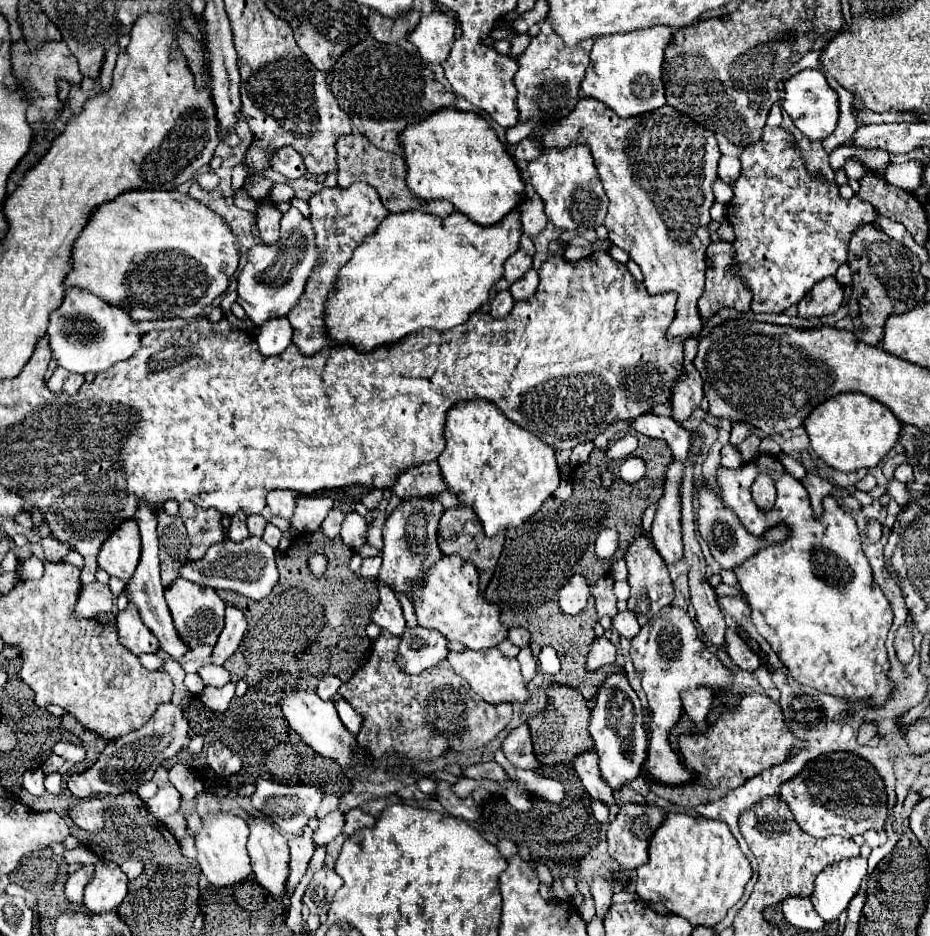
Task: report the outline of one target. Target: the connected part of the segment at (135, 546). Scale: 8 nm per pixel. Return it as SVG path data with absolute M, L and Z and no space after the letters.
M123 522L111 538L103 544L99 552L99 568L103 568L109 576L117 576L123 582L129 582L133 576L141 556L141 538L137 522Z

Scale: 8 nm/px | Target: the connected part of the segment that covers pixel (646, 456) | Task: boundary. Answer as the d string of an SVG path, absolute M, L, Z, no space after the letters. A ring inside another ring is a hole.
M635 434L635 436L639 436L637 458L641 458L647 464L645 476L633 484L627 484L621 478L617 478L611 490L605 490L601 486L599 472L595 468L615 470L619 462L607 458L605 454L607 448L595 448L589 454L587 462L577 464L573 468L571 472L573 494L569 500L559 502L555 498L547 498L543 506L539 508L539 512L533 514L523 526L507 530L507 542L505 542L503 554L485 590L485 596L491 602L499 604L503 624L507 624L509 628L523 626L529 630L531 650L535 658L539 656L543 646L553 646L557 650L561 660L561 670L551 680L579 690L585 696L585 700L593 700L597 696L597 690L601 688L609 672L613 674L613 670L597 670L597 672L585 670L585 658L595 640L593 626L599 620L593 600L581 614L567 616L559 610L557 590L575 572L581 572L583 576L587 576L589 584L595 584L599 578L607 576L613 560L623 558L629 546L629 540L639 536L645 508L661 498L663 474L667 464L671 462L671 450L667 442L663 440L649 438L643 434ZM605 528L615 528L621 536L619 548L611 560L601 560L595 556L597 534Z

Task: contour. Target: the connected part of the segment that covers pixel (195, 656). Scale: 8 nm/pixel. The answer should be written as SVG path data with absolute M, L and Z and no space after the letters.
M202 644L201 646L198 646L190 650L189 652L187 652L187 654L179 658L178 663L180 664L181 667L184 666L185 664L187 664L188 666L189 663L192 663L192 665L194 666L196 665L198 670L199 667L208 663L212 651L213 651L212 646Z

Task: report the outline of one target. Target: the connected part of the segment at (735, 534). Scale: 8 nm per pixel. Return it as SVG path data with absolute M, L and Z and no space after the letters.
M703 478L699 480L697 502L699 502L699 506L697 506L695 516L697 516L699 534L701 534L701 538L709 544L713 558L715 558L723 568L729 568L729 570L731 570L731 568L739 566L747 556L755 554L755 552L759 550L759 546L767 546L767 544L771 544L771 542L775 544L775 542L779 542L781 538L785 538L785 536L789 534L785 528L775 526L775 528L771 528L771 530L767 532L765 538L755 538L755 536L751 536L751 534L743 528L743 524L739 522L739 518L733 514L733 510L729 510L729 508L721 502L721 496L719 496L717 492L713 492L713 490L709 488L709 484L707 484Z

